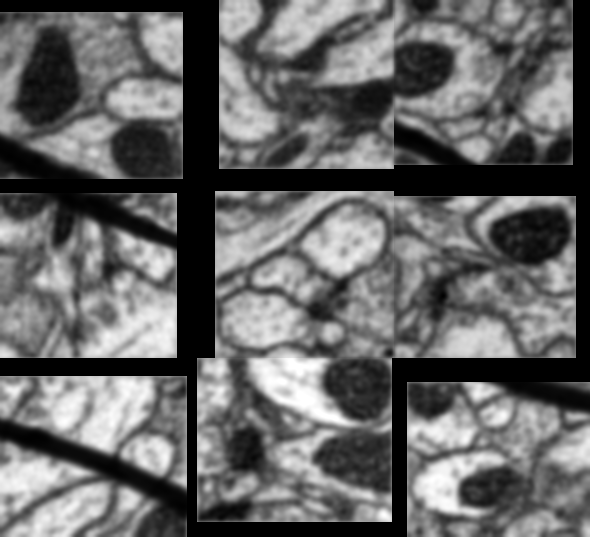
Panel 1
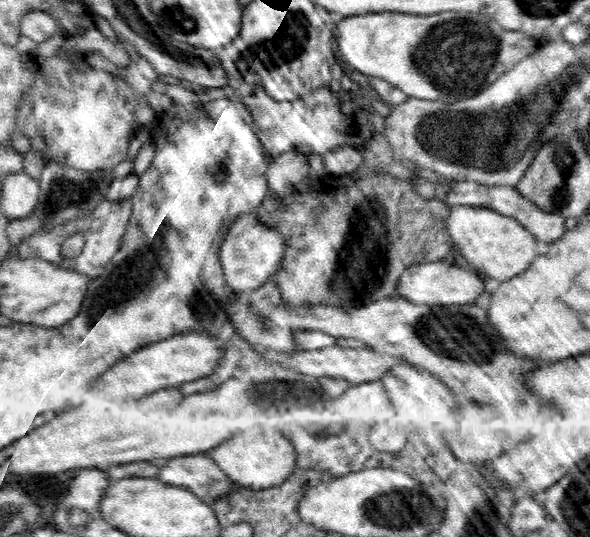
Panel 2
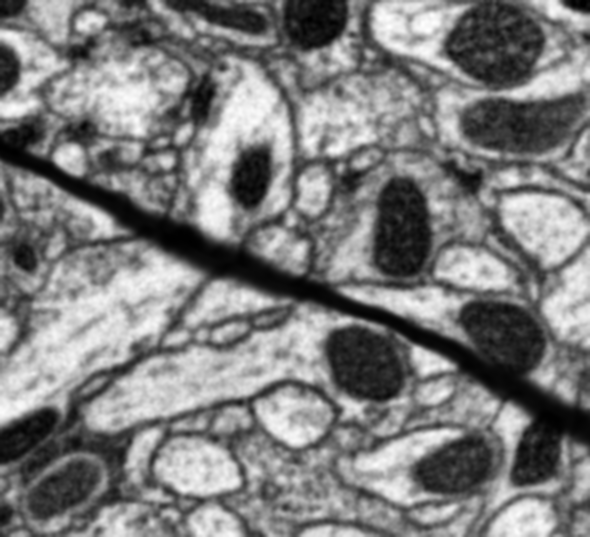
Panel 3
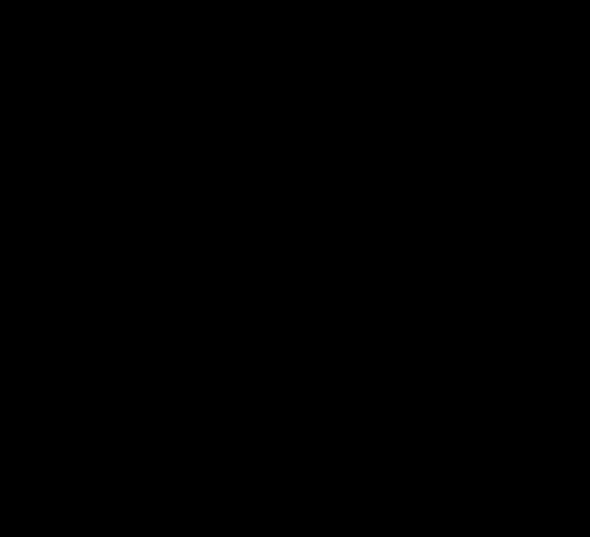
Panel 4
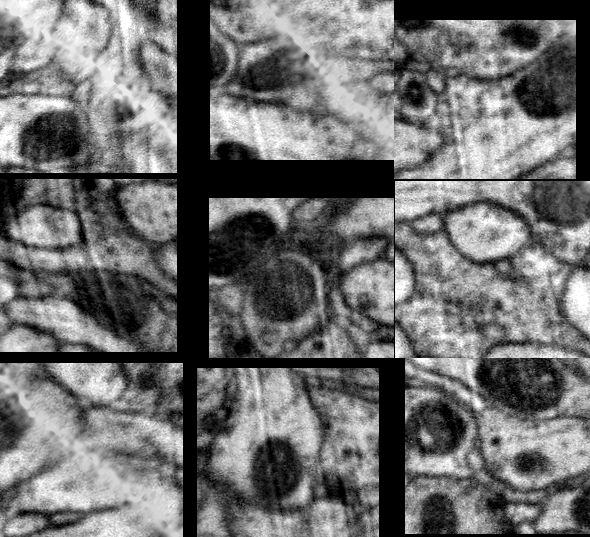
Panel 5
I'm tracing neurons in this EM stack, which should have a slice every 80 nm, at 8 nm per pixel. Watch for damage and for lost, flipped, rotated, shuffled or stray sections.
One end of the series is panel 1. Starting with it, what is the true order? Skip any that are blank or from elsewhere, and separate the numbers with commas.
1, 2, 3, 5

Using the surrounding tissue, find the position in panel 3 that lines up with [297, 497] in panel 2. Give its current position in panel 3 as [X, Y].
[329, 461]

